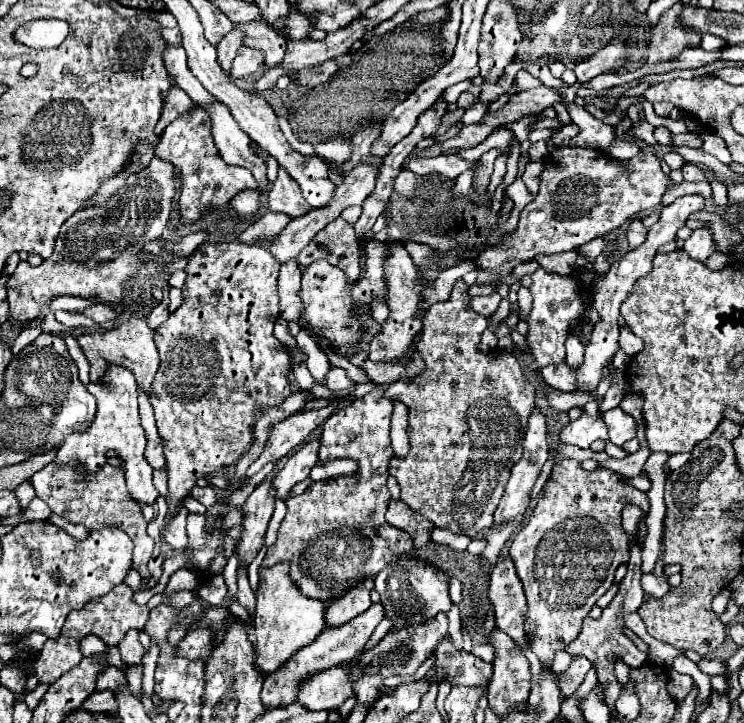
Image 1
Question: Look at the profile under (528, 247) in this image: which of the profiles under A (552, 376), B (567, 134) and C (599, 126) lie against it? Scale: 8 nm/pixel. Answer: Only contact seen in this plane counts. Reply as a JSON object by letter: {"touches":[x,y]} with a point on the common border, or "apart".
{"A":"apart","B":{"touches":[558,148]},"C":{"touches":[589,147]}}

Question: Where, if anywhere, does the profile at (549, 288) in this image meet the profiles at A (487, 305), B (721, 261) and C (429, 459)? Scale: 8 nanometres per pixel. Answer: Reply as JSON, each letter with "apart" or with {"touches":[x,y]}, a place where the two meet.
{"A":"apart","B":"apart","C":{"touches":[516,359]}}

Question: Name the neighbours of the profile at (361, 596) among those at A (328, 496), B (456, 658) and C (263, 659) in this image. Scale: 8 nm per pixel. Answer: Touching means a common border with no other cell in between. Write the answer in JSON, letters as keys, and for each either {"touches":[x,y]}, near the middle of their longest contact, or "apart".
{"A":{"touches":[350,588]},"B":"apart","C":{"touches":[325,617]}}

